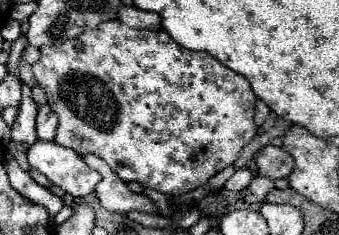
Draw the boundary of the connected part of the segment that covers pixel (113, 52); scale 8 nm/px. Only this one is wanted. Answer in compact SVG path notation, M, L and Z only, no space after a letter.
M119 20L101 22L97 28L83 32L81 36L77 36L73 40L65 40L63 44L41 48L41 58L39 58L37 64L33 64L33 74L35 74L37 82L45 88L49 106L59 116L59 128L57 128L57 136L55 136L57 144L73 148L81 156L83 154L95 154L95 156L103 158L109 164L109 168L123 182L139 182L141 186L153 188L153 190L167 194L167 196L177 198L177 196L183 196L187 192L193 192L199 186L205 186L215 174L219 174L225 166L229 166L237 160L243 146L249 144L258 131L258 127L253 122L255 94L253 94L247 78L233 72L231 68L223 66L209 52L193 52L193 50L179 46L177 42L173 42L173 38L165 30L137 30L137 28L129 28L129 26L121 24Z

